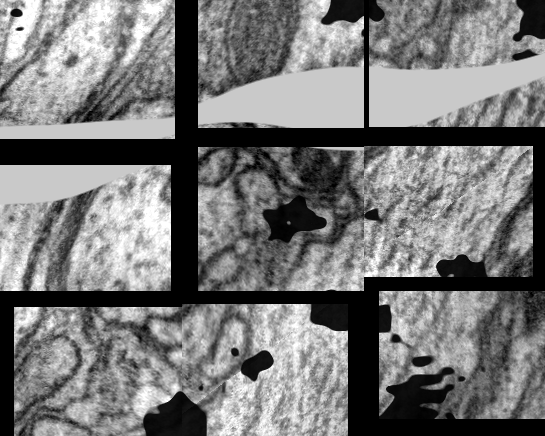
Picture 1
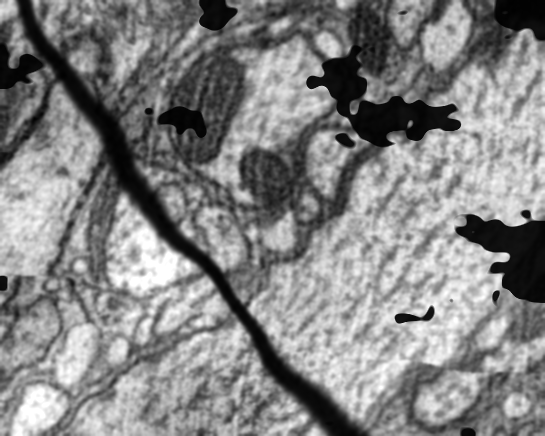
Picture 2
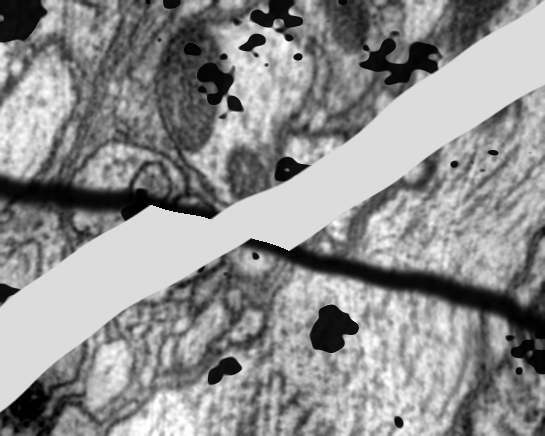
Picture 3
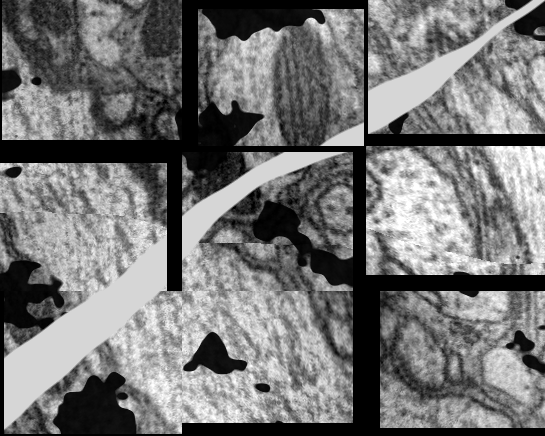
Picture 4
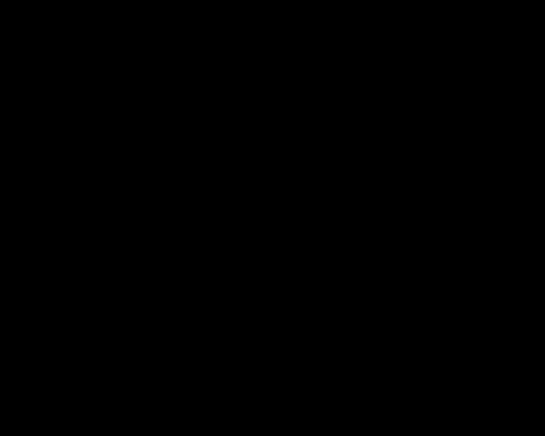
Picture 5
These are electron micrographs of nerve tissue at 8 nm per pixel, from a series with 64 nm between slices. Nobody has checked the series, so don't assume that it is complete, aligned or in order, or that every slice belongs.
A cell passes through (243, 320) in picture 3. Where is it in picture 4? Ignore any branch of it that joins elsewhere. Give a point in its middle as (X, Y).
(340, 334)

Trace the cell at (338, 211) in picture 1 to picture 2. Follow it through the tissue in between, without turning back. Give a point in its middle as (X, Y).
(307, 207)

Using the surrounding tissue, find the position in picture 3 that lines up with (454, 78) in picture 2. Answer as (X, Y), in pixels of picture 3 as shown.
(438, 26)

